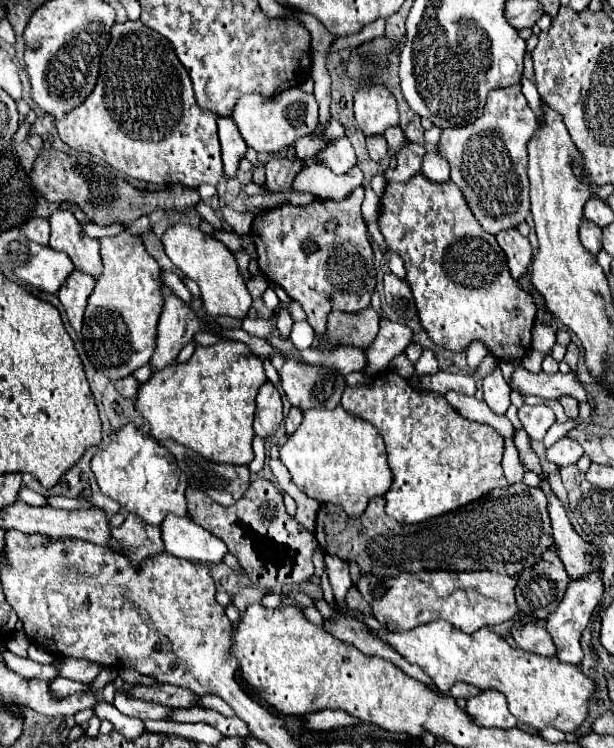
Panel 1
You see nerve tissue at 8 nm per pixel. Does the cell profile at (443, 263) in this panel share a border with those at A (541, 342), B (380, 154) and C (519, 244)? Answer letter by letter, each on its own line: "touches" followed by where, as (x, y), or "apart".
A: touches (532, 335)
B: apart
C: touches (505, 259)

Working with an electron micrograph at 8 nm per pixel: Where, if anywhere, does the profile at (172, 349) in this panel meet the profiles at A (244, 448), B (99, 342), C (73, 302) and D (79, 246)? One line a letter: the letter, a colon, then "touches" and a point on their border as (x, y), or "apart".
A: touches (165, 366)
B: touches (158, 323)
C: apart
D: apart

